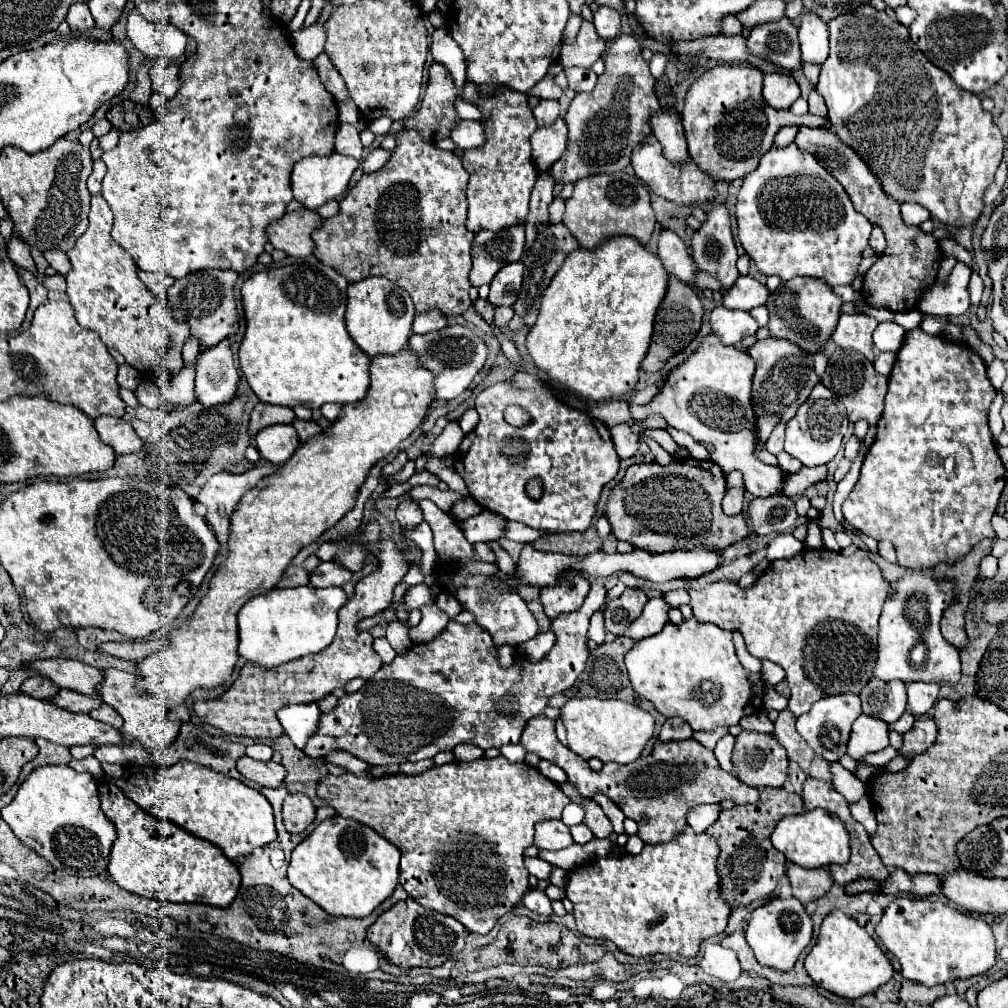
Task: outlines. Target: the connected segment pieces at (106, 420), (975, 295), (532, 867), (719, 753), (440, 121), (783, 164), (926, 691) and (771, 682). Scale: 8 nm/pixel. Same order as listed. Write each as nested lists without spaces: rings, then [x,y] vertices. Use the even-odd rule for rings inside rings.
[[[99,416],[95,420],[95,430],[99,432],[99,438],[107,444],[111,444],[111,448],[117,454],[129,454],[129,452],[137,452],[143,446],[143,440],[135,434],[135,430],[131,428],[129,422],[121,422],[113,416]]]
[[[977,272],[971,274],[971,282],[969,282],[969,298],[971,298],[971,306],[979,306],[981,302],[981,292],[983,292],[983,282],[979,278]]]
[[[535,856],[535,858],[525,858],[525,868],[529,870],[529,874],[537,876],[539,880],[547,880],[547,878],[551,876],[551,872],[555,870],[555,866],[553,866],[551,862],[547,862],[547,860],[539,858],[539,856]]]
[[[727,734],[715,746],[715,756],[719,760],[719,766],[723,766],[723,770],[727,770],[727,772],[731,772],[731,750],[733,750],[733,744],[735,744],[735,736]]]
[[[433,62],[429,68],[429,82],[421,102],[421,108],[405,120],[403,130],[415,130],[427,142],[437,142],[449,136],[449,130],[457,118],[453,110],[455,82],[449,70]]]
[[[789,144],[787,148],[771,148],[763,154],[759,166],[743,178],[737,198],[737,224],[741,246],[761,274],[779,276],[783,282],[797,276],[821,278],[831,288],[853,282],[873,230],[873,224],[853,208],[843,186],[811,154],[801,152],[795,144]]]
[[[911,682],[907,684],[907,710],[913,716],[925,716],[937,702],[939,684],[935,682]]]
[[[761,660],[763,668],[761,668],[761,678],[767,686],[775,686],[781,682],[781,678],[785,678],[785,672],[781,670],[781,666],[777,666],[771,660]]]

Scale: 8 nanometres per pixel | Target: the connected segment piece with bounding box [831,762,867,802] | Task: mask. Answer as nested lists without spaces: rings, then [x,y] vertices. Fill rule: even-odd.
[[[837,762],[831,764],[831,772],[833,772],[835,790],[839,790],[847,802],[859,802],[865,796],[867,786],[855,774],[845,770],[841,764]]]

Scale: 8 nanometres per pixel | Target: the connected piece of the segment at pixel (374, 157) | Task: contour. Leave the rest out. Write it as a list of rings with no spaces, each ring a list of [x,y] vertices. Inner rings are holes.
[[[373,148],[373,150],[367,154],[365,162],[363,162],[363,170],[365,170],[365,172],[375,172],[375,170],[383,168],[383,166],[387,164],[387,158],[389,158],[389,156],[391,156],[389,150]]]

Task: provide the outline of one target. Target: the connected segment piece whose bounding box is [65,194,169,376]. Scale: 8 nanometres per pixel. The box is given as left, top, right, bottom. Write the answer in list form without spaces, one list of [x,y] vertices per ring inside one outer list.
[[[101,194],[91,198],[89,226],[85,234],[67,252],[71,270],[67,272],[67,294],[75,308],[75,318],[85,330],[93,330],[99,338],[125,356],[127,364],[137,368],[143,376],[159,376],[163,372],[163,354],[169,346],[169,334],[159,328],[149,314],[155,296],[137,278],[133,258],[111,238],[113,214]]]

